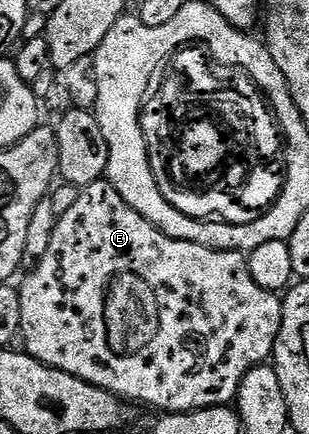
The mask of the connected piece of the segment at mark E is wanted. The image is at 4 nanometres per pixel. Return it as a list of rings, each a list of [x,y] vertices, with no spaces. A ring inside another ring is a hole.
[[[106,180],[94,182],[80,189],[79,195],[77,196],[77,204],[73,204],[73,208],[69,208],[69,212],[65,212],[59,216],[59,223],[53,232],[53,241],[49,244],[49,249],[45,251],[45,256],[41,256],[41,260],[34,263],[32,270],[35,271],[33,271],[23,283],[18,283],[17,286],[19,299],[21,300],[21,324],[19,325],[19,333],[21,335],[21,342],[24,342],[22,345],[25,347],[26,353],[33,355],[37,361],[45,363],[46,366],[52,366],[61,372],[69,372],[73,376],[77,376],[97,388],[108,390],[110,394],[118,394],[120,398],[132,404],[144,402],[147,406],[156,406],[156,411],[159,412],[185,412],[186,410],[200,410],[201,408],[209,408],[210,406],[225,406],[234,403],[239,393],[241,380],[246,376],[248,370],[253,369],[254,366],[264,365],[275,353],[275,341],[279,335],[281,320],[283,319],[283,298],[280,297],[276,291],[266,290],[256,284],[253,276],[249,272],[249,264],[247,263],[246,257],[238,250],[211,250],[209,247],[202,246],[201,244],[193,244],[185,240],[167,237],[167,235],[162,234],[153,223],[145,220],[145,216],[141,216],[135,211],[132,206],[120,196],[117,188],[113,188],[113,184]]]

